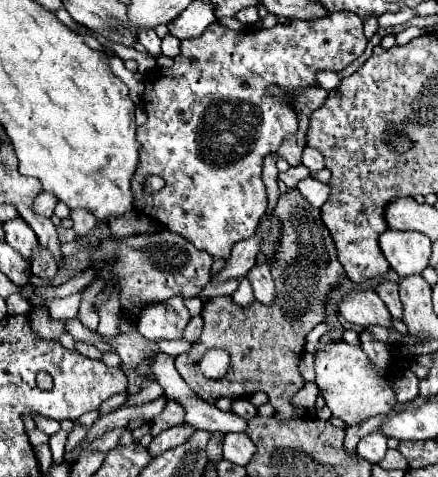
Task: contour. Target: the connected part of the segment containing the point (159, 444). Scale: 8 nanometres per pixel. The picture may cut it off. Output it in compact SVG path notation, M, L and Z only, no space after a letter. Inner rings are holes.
M184 424L174 426L174 428L168 428L168 430L160 432L160 434L150 442L148 454L150 454L150 456L158 456L158 454L162 454L164 450L170 450L170 448L186 442L186 438L190 438L192 432L194 432L194 428L184 426Z

